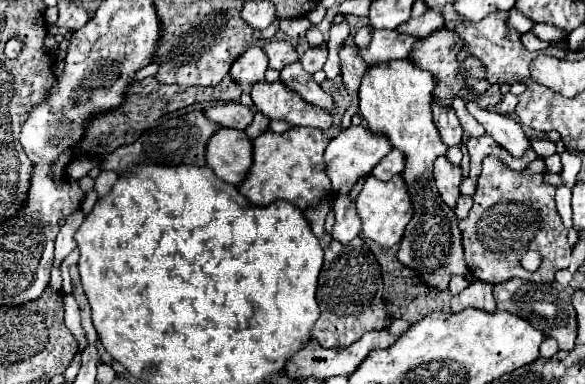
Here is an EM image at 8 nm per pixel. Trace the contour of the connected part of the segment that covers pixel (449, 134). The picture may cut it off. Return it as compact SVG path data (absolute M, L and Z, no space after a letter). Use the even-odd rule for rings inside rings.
M433 103L433 123L439 129L441 141L447 147L461 147L463 129L461 129L459 119L453 109L445 109L439 103Z

